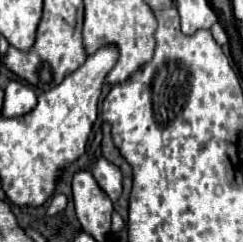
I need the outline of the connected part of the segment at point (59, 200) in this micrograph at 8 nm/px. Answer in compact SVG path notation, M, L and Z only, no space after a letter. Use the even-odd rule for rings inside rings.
M55 194L52 198L51 204L46 210L48 216L55 216L62 211L68 203L68 199L63 194Z

